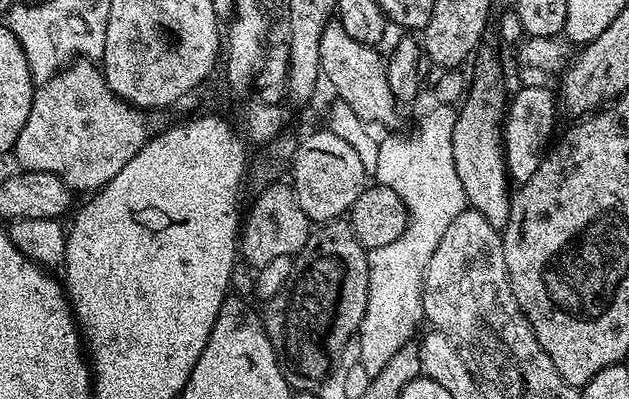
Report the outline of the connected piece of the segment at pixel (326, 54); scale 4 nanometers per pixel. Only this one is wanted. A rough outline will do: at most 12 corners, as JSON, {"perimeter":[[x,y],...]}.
{"perimeter":[[331,21],[322,78],[366,125],[394,123],[399,105],[383,57]]}

